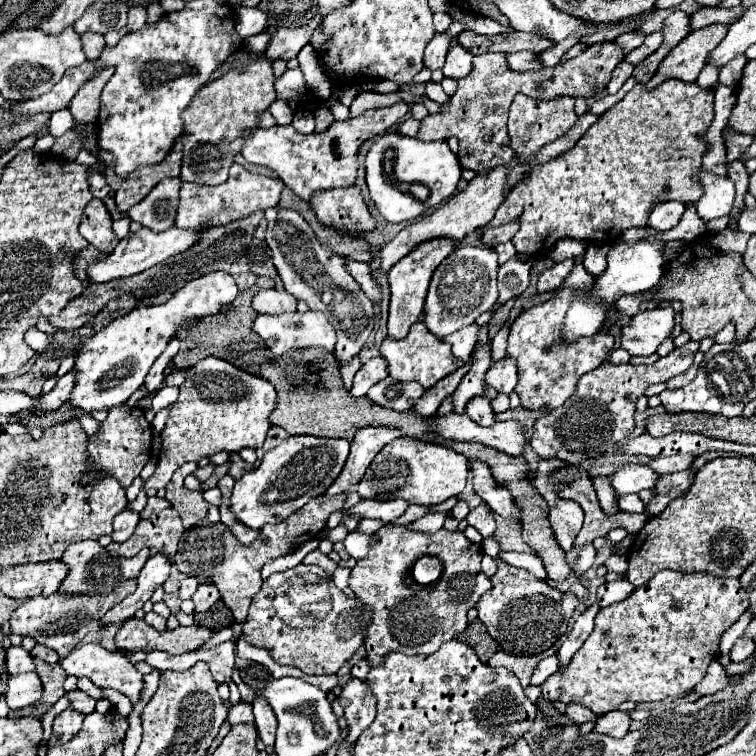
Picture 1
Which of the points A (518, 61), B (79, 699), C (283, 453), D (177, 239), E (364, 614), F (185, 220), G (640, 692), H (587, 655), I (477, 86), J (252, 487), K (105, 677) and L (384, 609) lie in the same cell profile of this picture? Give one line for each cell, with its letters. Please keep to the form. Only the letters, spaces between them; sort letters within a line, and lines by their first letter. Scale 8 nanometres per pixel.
A
B
C J
D
E
F
G H
I
K
L

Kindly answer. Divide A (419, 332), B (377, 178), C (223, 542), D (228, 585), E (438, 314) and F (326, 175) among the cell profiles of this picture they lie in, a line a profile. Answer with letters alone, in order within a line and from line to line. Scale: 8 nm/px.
A
B
C D
E
F

